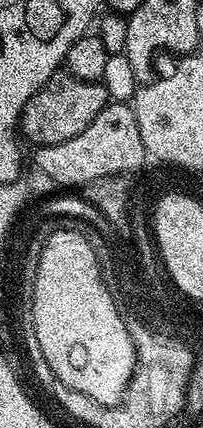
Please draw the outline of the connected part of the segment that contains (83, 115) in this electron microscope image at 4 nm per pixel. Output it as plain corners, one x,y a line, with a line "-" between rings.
57,71
43,87
26,103
20,114
19,132
25,142
33,141
33,146
57,145
82,135
86,127
109,104
107,89
100,81
78,81
67,71

